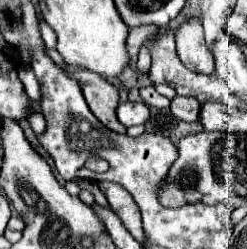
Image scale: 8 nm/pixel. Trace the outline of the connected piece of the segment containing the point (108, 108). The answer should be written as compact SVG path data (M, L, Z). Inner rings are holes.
M76 72L70 76L82 84L82 92L84 92L84 98L86 98L92 114L112 132L126 134L126 126L122 126L116 118L116 108L120 102L118 90L106 78L94 74L94 72Z

